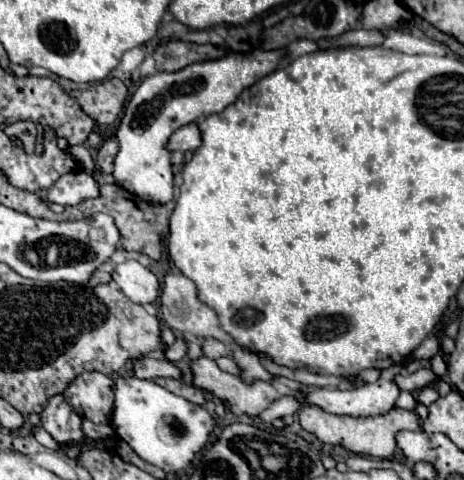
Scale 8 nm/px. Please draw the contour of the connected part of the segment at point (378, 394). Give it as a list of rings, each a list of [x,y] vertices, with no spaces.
[[[390,366],[382,370],[382,376],[374,384],[364,384],[354,390],[312,390],[306,392],[306,402],[316,404],[330,414],[346,416],[378,416],[394,408],[400,388],[392,378],[402,370],[402,366]]]

